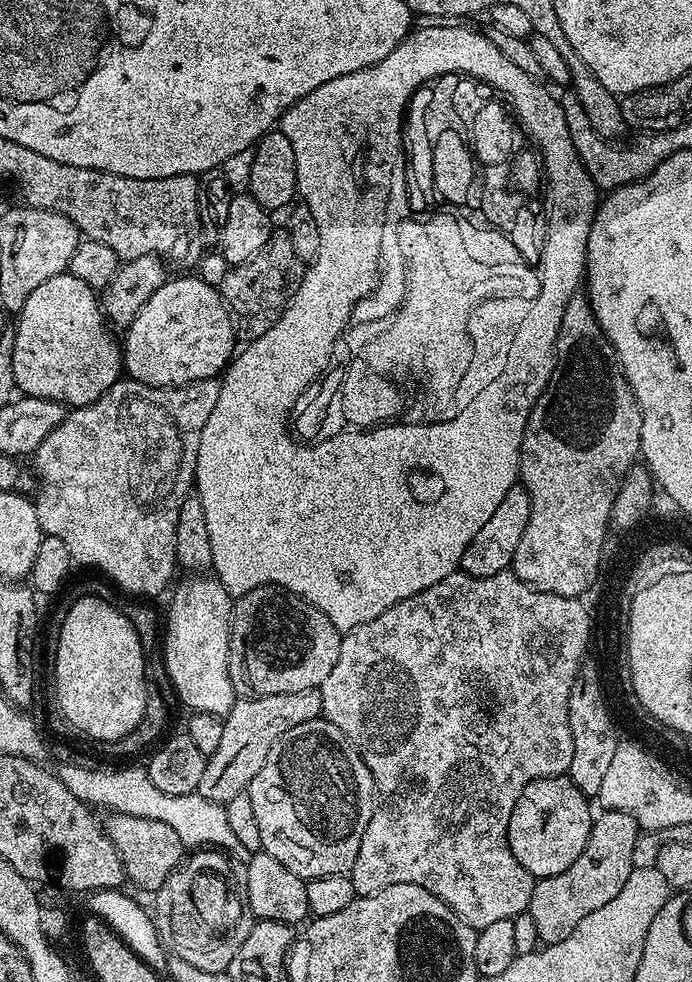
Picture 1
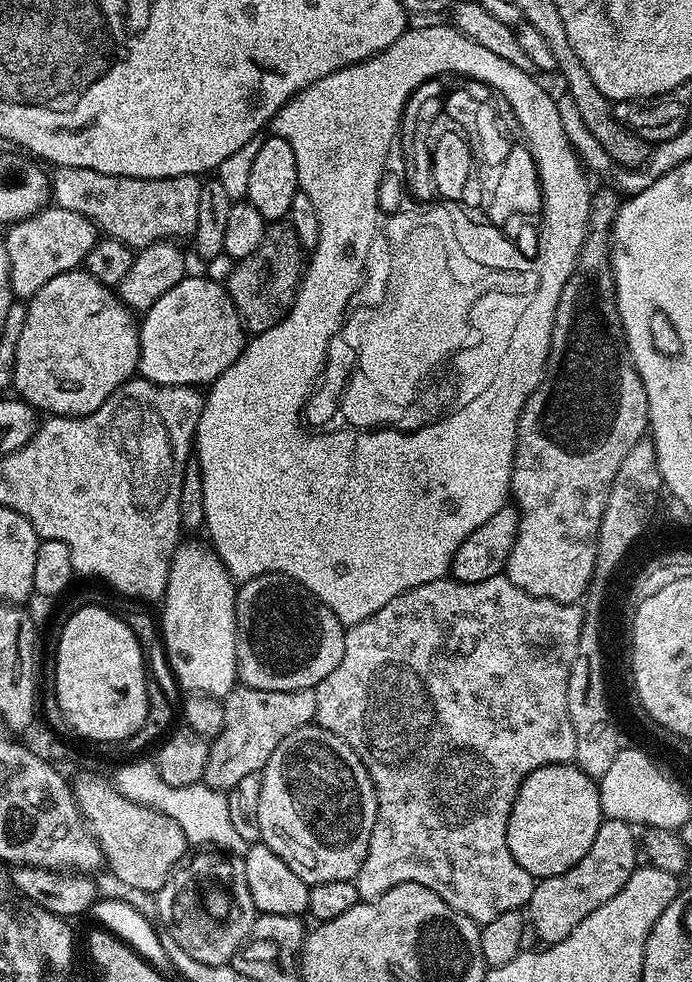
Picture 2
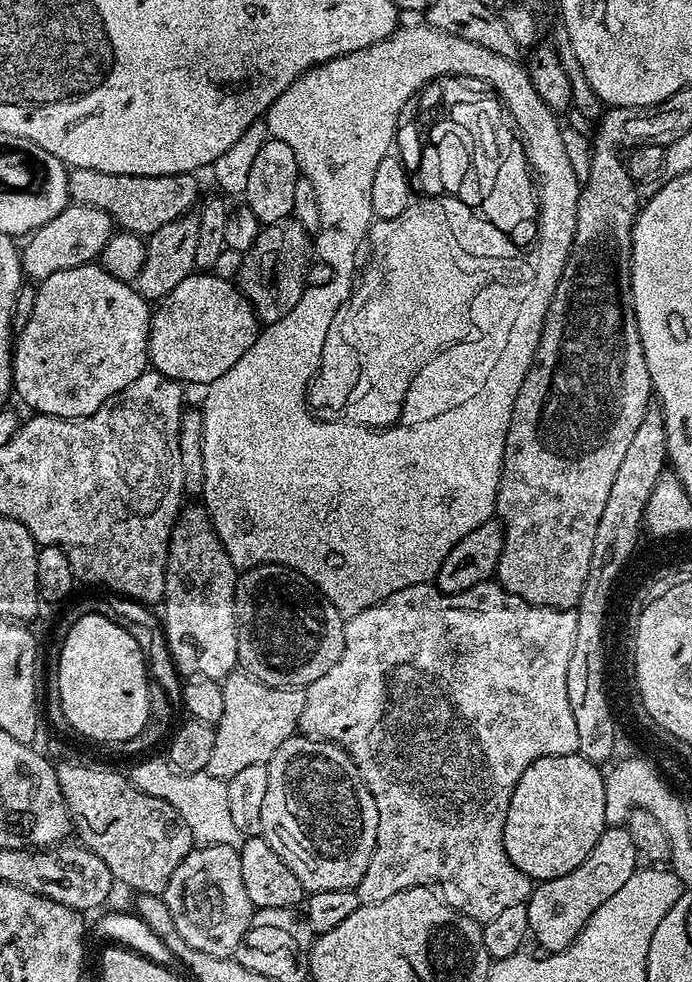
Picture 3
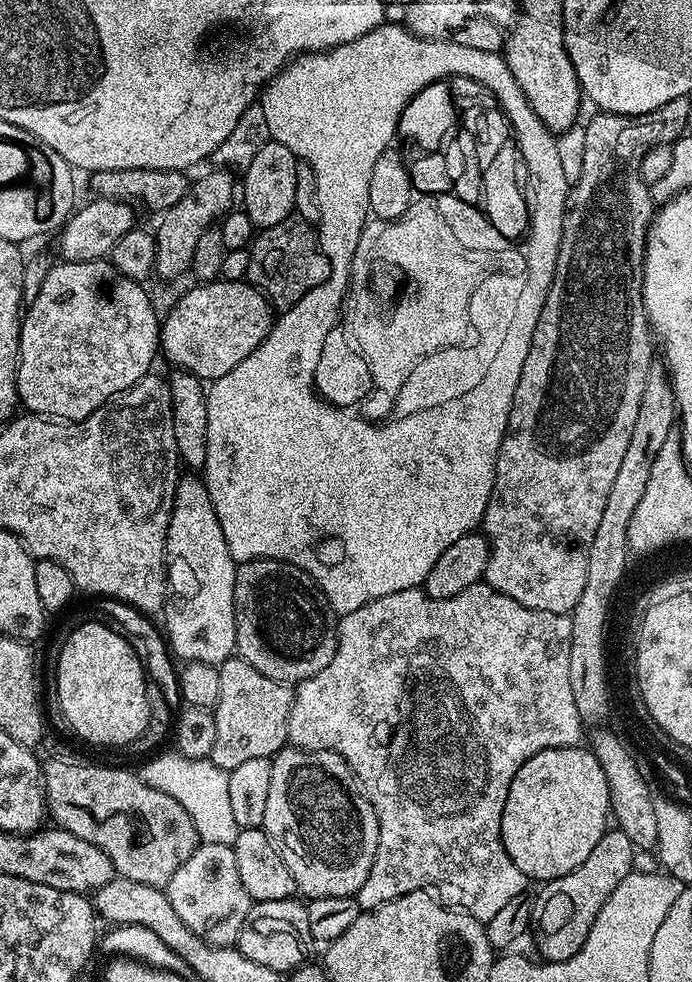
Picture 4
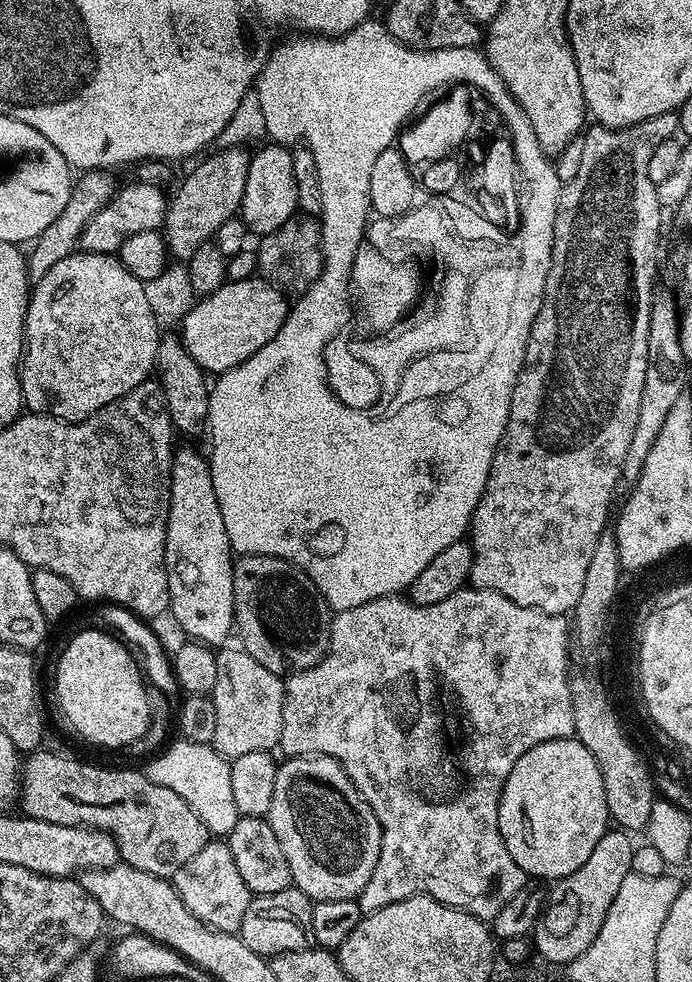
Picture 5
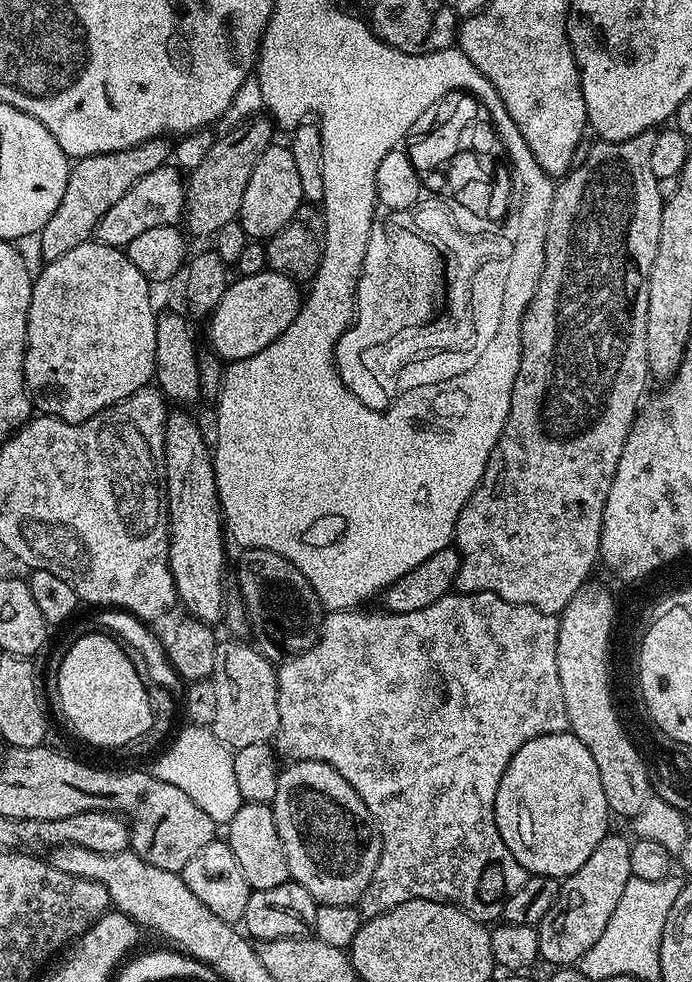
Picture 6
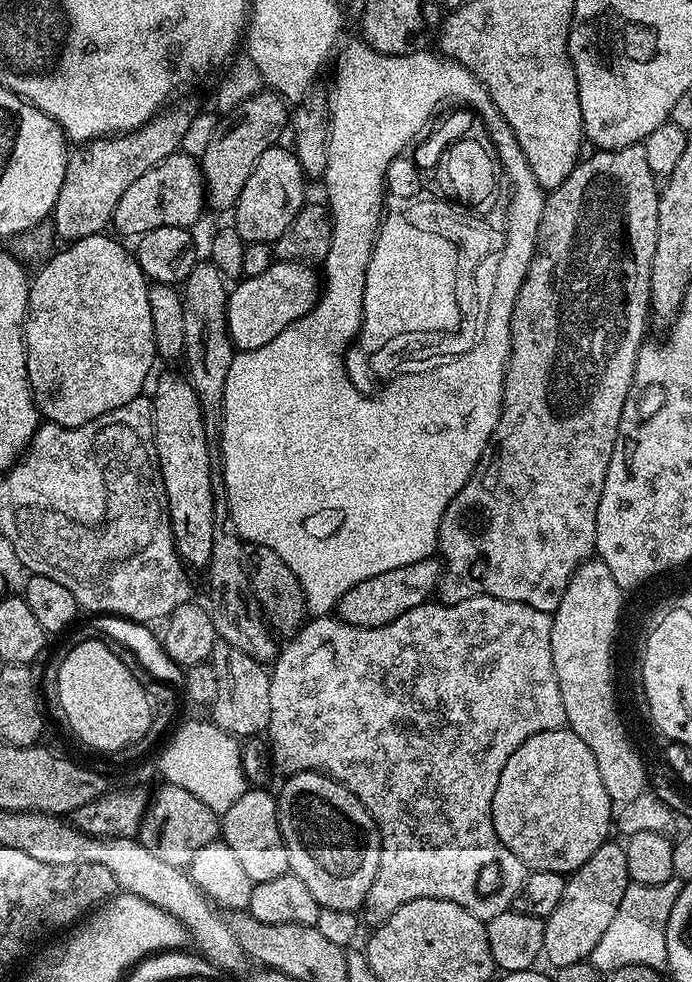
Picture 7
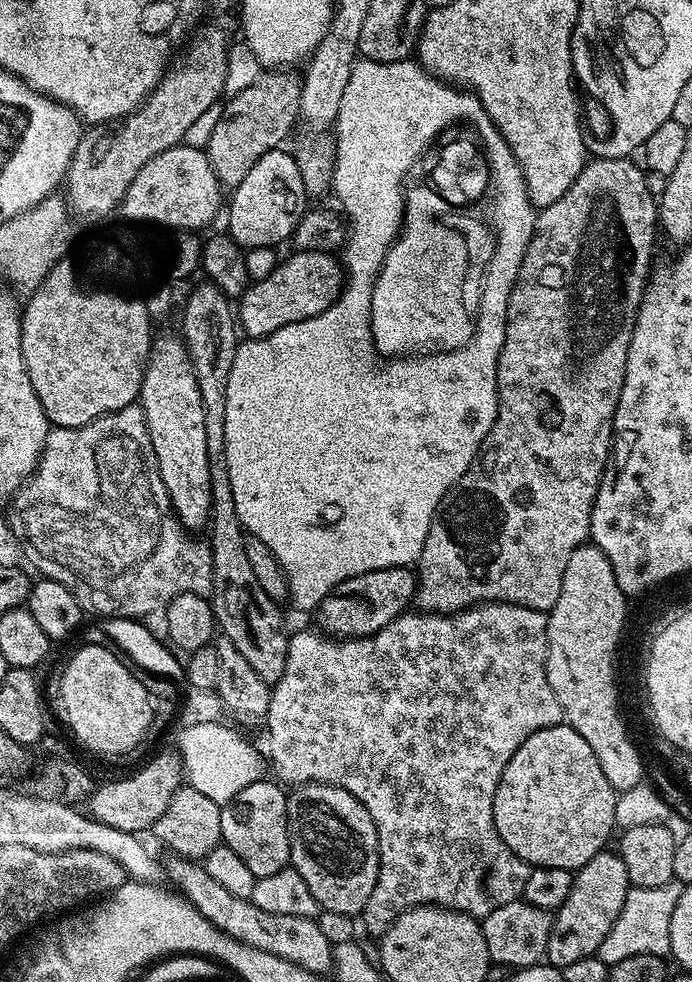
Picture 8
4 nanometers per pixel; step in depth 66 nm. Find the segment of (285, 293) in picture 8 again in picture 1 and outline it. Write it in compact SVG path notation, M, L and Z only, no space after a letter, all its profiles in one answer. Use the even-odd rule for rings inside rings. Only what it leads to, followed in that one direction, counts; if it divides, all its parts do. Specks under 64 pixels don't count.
M199 275L170 278L156 291L150 294L150 302L138 310L132 325L122 336L124 353L123 371L131 379L158 386L159 388L179 388L195 380L211 380L219 377L228 367L238 348L236 327L232 324L232 315L224 305L224 299L213 285L202 282Z

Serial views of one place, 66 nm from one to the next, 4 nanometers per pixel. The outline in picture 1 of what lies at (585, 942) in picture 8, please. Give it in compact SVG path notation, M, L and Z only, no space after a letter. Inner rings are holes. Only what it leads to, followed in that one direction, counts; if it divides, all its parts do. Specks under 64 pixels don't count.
M601 811L592 821L590 838L586 838L586 846L578 859L567 870L562 870L562 874L541 876L533 883L527 912L534 918L541 945L562 942L562 938L574 934L574 926L578 926L586 914L606 906L606 902L617 896L632 873L634 842L638 842L641 834L640 825L630 814Z

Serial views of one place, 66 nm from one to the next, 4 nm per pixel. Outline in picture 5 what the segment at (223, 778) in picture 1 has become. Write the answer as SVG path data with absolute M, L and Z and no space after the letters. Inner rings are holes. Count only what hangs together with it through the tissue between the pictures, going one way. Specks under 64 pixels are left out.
M224 646L216 652L218 674L214 681L214 690L211 692L214 702L214 715L217 724L214 725L214 738L211 745L221 756L234 761L255 751L272 752L280 743L282 734L282 706L284 705L284 680L275 676L262 662L250 658L250 654L242 646L228 648Z

